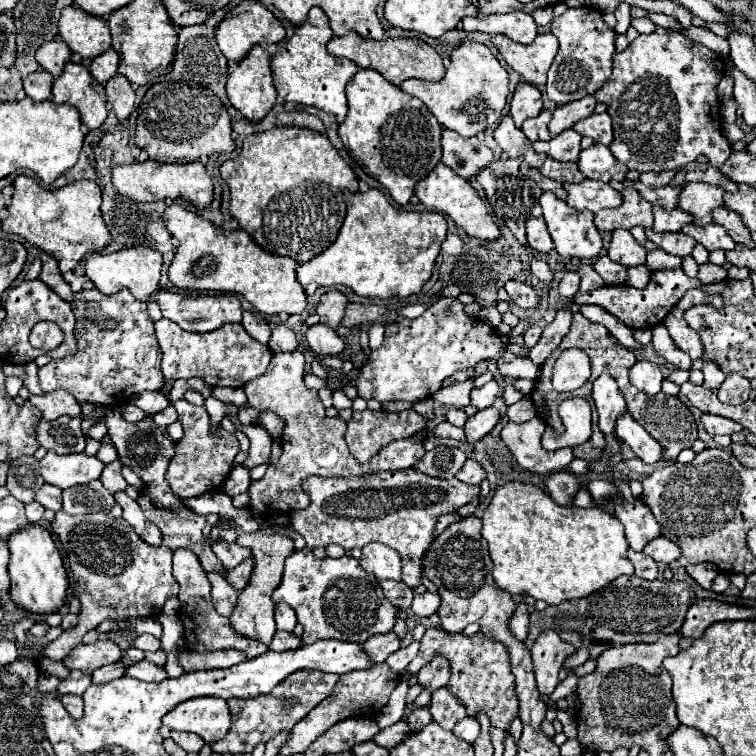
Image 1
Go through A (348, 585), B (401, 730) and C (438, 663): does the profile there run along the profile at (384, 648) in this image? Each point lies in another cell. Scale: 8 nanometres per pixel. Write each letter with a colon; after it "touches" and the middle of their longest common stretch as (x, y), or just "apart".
A: touches (376, 634)
B: apart
C: apart

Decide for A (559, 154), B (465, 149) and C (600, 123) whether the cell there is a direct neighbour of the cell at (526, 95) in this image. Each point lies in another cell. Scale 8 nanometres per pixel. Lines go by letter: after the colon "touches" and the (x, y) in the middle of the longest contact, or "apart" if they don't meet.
A: apart
B: apart
C: apart

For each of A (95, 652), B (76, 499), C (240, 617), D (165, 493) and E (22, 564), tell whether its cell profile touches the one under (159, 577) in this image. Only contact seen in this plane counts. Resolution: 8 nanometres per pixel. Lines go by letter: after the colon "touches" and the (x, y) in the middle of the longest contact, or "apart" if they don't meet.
A: touches (71, 650)
B: touches (85, 513)
C: apart
D: touches (167, 547)
E: touches (55, 538)

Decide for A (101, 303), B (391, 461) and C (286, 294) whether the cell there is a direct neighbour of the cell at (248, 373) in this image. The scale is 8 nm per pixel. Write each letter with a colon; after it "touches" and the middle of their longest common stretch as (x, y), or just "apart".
A: touches (160, 350)
B: touches (261, 374)
C: apart

